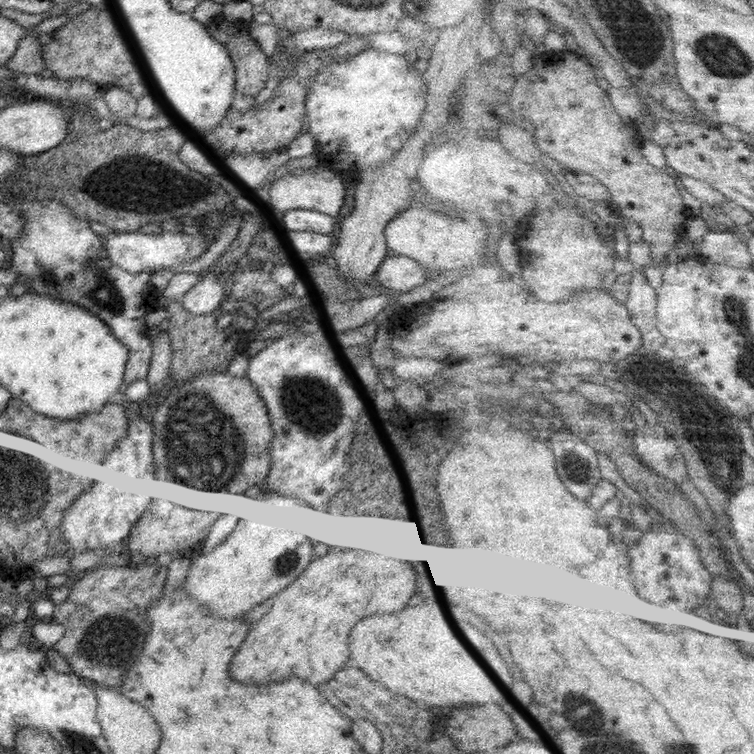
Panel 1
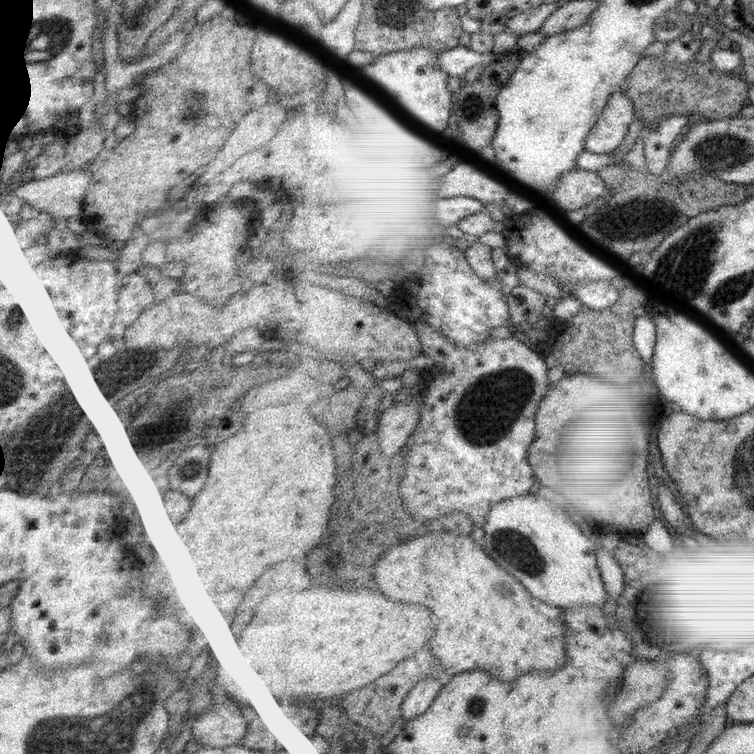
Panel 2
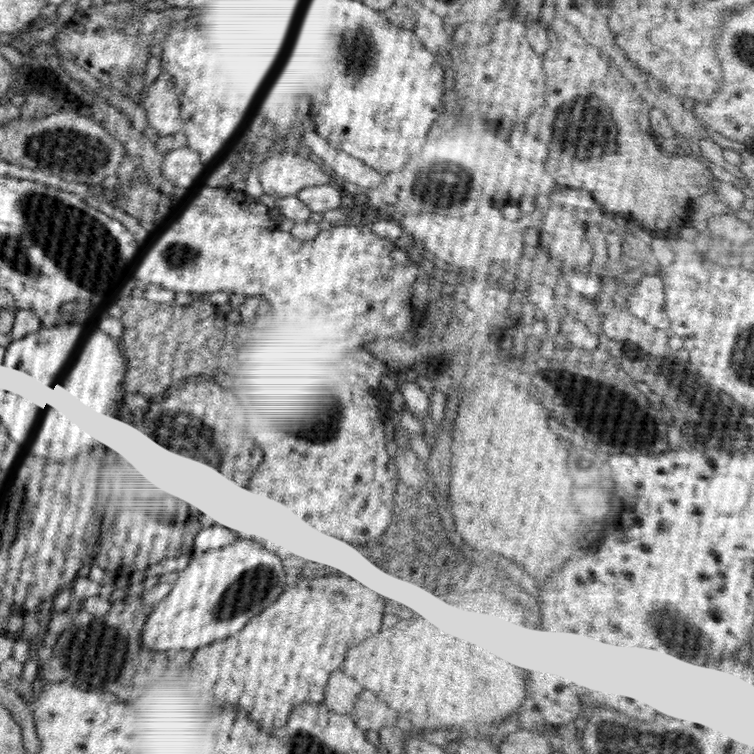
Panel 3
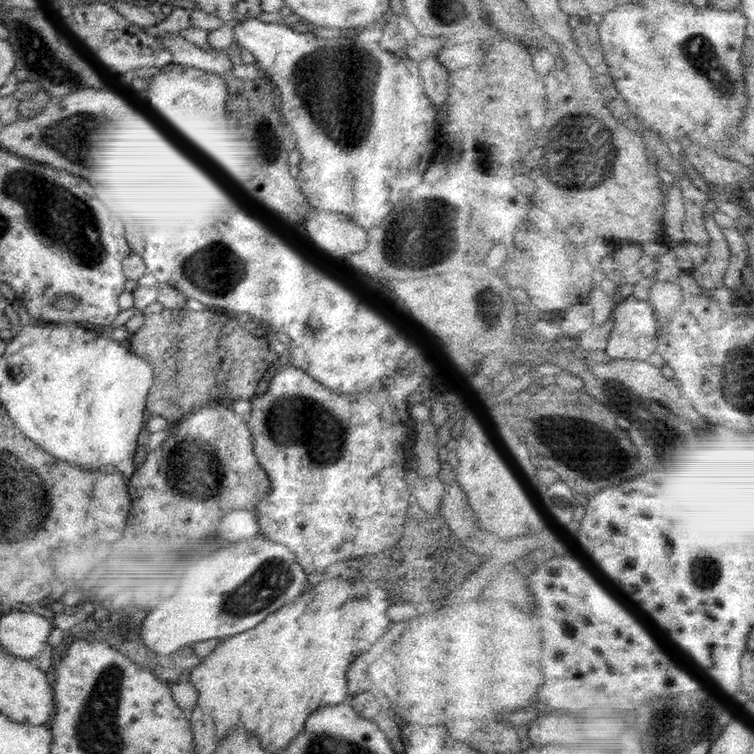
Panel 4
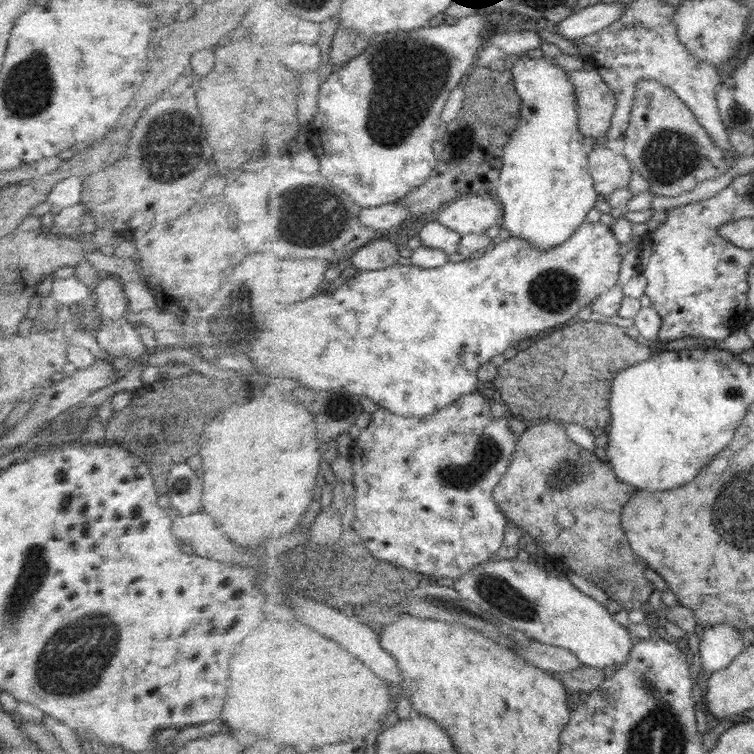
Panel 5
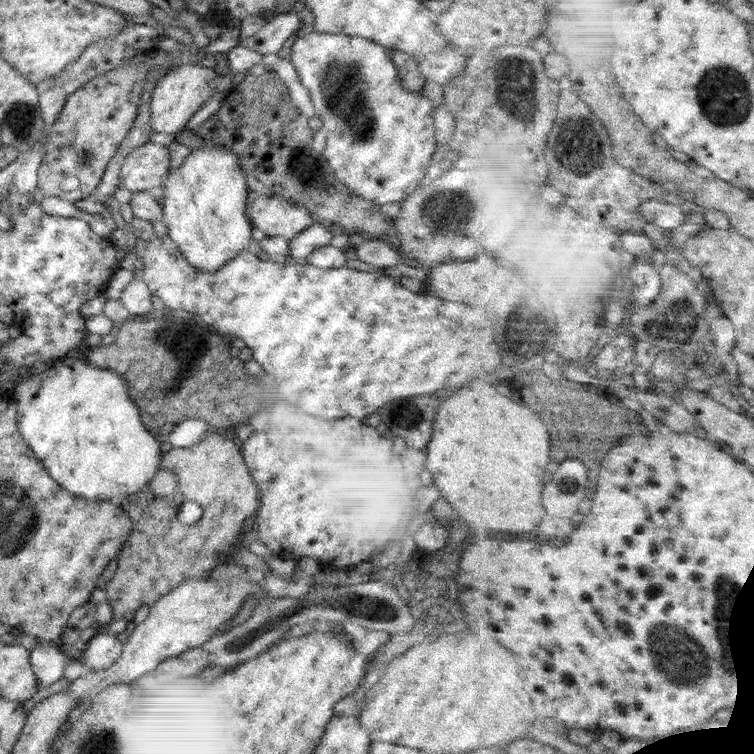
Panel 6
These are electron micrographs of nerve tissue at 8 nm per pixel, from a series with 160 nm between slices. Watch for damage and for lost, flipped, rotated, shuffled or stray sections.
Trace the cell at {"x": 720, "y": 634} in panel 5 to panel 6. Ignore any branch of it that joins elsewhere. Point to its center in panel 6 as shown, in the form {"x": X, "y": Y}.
{"x": 48, "y": 660}

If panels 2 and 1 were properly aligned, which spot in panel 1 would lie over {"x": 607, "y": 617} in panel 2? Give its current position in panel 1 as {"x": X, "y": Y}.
{"x": 174, "y": 646}

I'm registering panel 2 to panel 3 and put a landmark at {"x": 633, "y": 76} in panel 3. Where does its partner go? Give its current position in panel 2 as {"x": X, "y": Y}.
{"x": 146, "y": 64}

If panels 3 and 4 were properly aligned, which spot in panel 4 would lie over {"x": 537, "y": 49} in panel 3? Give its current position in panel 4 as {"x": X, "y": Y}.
{"x": 538, "y": 66}

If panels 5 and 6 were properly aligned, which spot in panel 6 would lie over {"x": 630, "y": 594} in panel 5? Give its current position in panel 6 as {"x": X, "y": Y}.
{"x": 123, "y": 594}

